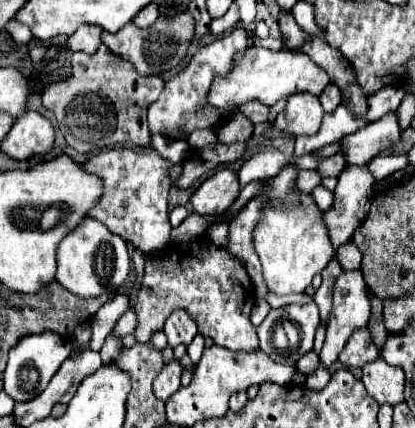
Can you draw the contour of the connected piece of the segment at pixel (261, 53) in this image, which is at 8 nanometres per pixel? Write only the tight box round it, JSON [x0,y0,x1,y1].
[204,46,330,114]

